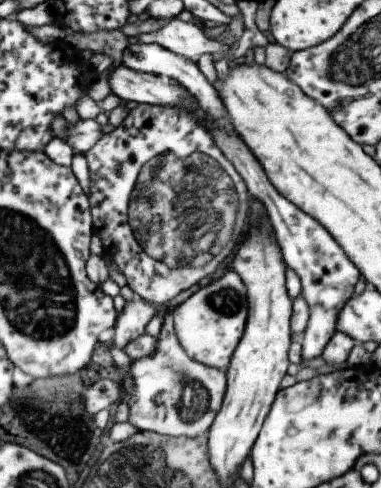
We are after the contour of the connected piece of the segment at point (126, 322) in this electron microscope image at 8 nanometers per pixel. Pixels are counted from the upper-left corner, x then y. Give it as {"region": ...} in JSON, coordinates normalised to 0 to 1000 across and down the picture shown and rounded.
{"region":[[[362,609],[333,619],[304,652],[297,707],[323,717],[344,701],[354,701],[354,693],[370,693],[381,684],[386,664],[409,641],[412,631]]]}

